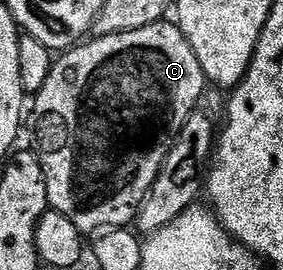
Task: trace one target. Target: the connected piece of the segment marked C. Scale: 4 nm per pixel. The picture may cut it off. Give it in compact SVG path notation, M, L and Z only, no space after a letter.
M160 22L141 26L141 30L129 30L125 34L109 34L108 36L95 36L86 42L80 42L74 48L64 51L63 56L52 63L49 78L45 78L45 86L34 93L35 113L30 113L31 132L35 135L33 151L38 156L41 166L45 170L45 190L47 191L48 205L54 211L65 214L73 226L77 226L84 234L95 234L100 230L128 227L138 217L139 208L143 199L149 194L153 182L159 177L161 166L165 162L168 152L175 144L175 139L181 134L185 122L191 113L200 107L199 99L203 96L203 88L208 87L207 75L201 70L201 62L197 62L197 54L193 54L193 46L181 34L178 23Z

